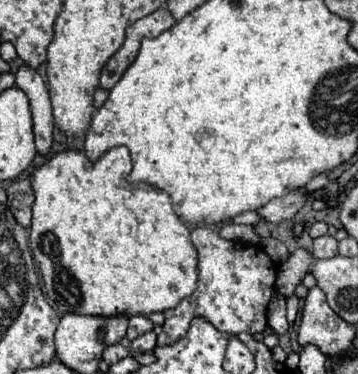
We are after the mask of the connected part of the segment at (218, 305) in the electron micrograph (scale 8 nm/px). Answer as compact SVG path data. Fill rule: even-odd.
M198 226L192 230L192 242L198 248L198 290L182 300L176 308L164 312L166 324L158 334L158 346L174 344L182 336L186 336L192 318L206 318L214 328L228 334L256 334L266 328L266 308L274 294L274 280L276 280L276 264L270 256L256 248L254 244L246 242L232 242L224 240L218 232Z

